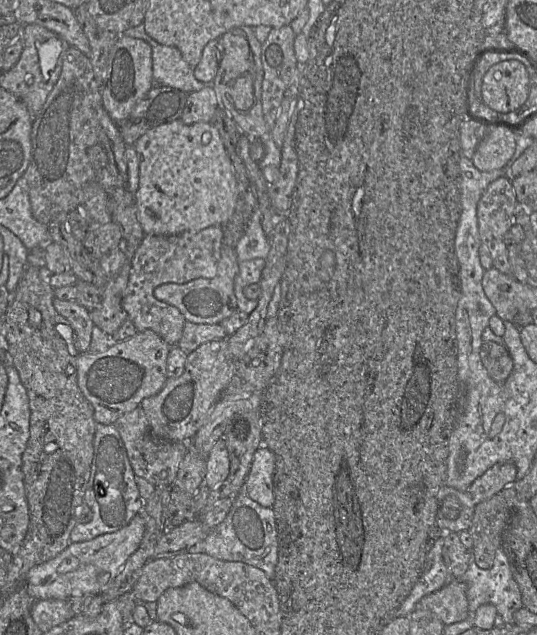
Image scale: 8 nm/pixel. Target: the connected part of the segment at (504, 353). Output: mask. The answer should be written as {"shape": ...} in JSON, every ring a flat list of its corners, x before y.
{"shape":[[483,342,480,356,490,380,504,384,513,371,513,360,504,343]]}

